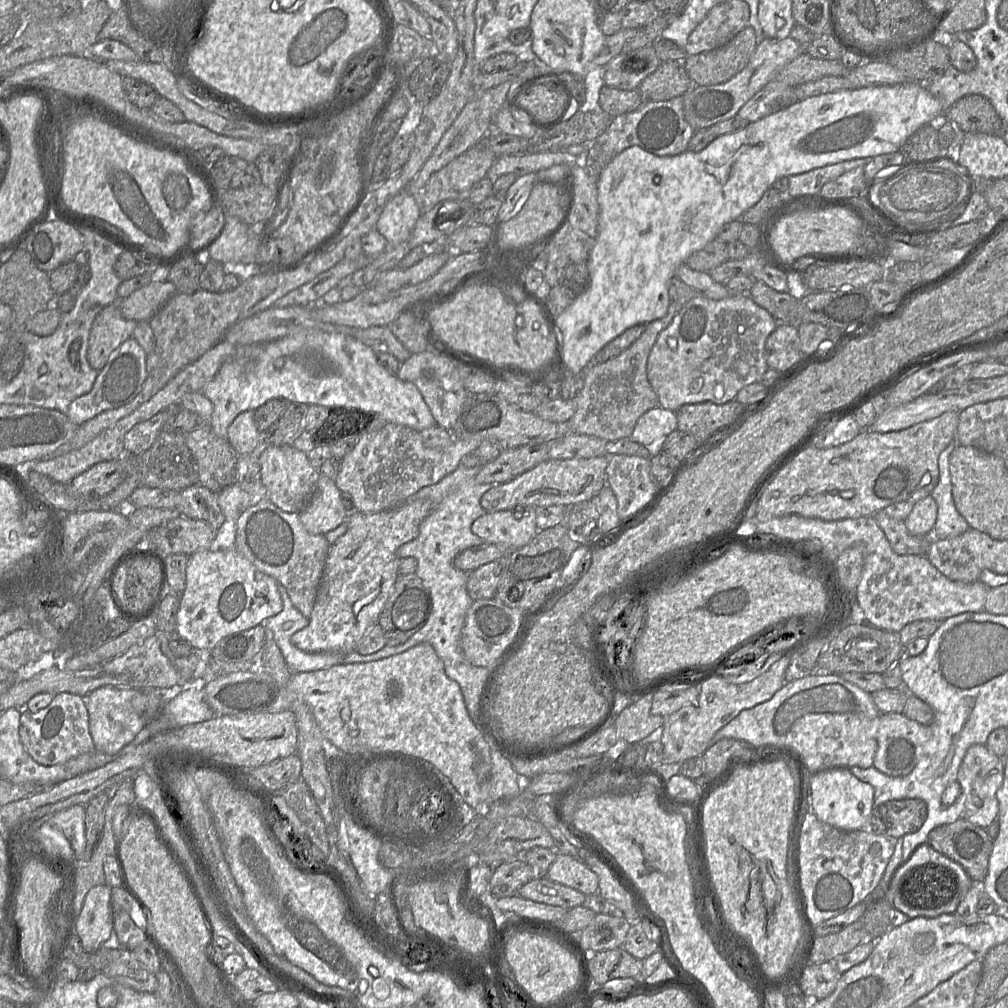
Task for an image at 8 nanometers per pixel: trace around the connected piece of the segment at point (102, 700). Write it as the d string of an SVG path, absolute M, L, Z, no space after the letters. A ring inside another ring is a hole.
M103 686L83 696L82 699L86 705L89 714L89 727L95 750L105 753L108 756L117 756L125 746L130 744L135 739L137 734L159 713L162 707L162 698L159 695L159 690L162 689L139 689L136 687Z

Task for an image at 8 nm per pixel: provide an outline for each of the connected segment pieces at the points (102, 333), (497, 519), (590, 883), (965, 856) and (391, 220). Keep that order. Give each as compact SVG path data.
M119 300L103 308L93 321L87 359L92 368L99 371L111 353L125 340L132 337L137 321L123 317Z
M516 506L509 510L487 512L477 518L472 532L485 542L515 550L528 544L538 533L536 507Z
M557 854L547 871L546 878L573 888L584 895L598 892L597 875L583 861L569 855Z
M965 819L955 820L934 828L926 843L962 865L973 881L984 881L993 849L985 827Z
M404 190L387 202L376 223L376 230L390 246L405 243L422 213L410 192Z

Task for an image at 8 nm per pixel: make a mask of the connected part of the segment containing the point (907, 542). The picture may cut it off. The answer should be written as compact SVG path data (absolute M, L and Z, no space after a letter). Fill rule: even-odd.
M884 509L877 512L873 517L895 553L899 555L927 556L930 536L911 534L906 527L905 521L890 517L884 512Z

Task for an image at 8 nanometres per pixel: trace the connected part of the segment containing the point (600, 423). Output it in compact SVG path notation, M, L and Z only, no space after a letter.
M671 301L666 315L646 324L640 337L628 349L585 370L583 388L576 396L577 408L569 420L569 433L585 434L605 441L629 438L639 417L660 406L647 378L647 360L658 335L671 323L682 306Z

